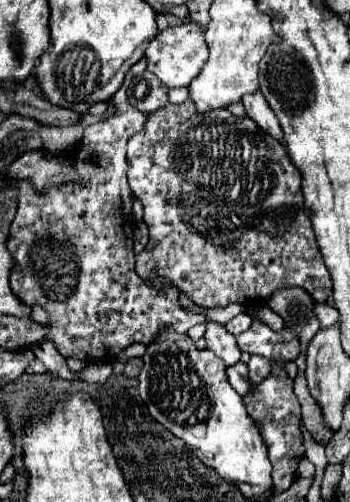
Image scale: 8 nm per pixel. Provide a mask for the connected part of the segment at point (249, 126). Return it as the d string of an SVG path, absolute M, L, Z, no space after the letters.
M186 99L180 105L168 103L168 107L164 107L164 111L156 111L156 115L146 117L144 131L132 135L132 139L126 145L126 159L130 165L128 167L128 185L130 185L132 193L144 205L144 223L148 225L148 231L150 231L148 245L144 247L142 253L136 255L136 273L144 281L148 281L150 285L154 285L158 289L162 289L162 285L168 283L170 287L176 287L180 293L184 293L188 299L192 299L202 309L226 307L230 303L240 303L244 307L258 305L258 303L266 305L266 301L274 289L296 287L296 285L304 287L318 303L328 301L328 297L332 293L332 281L330 281L330 273L324 265L324 259L320 255L310 217L304 207L304 195L300 189L302 175L290 161L286 147L280 141L272 139L272 135L268 135L264 129L260 129L250 117L236 117L228 109L200 113L200 111L196 111L196 105L190 99Z

